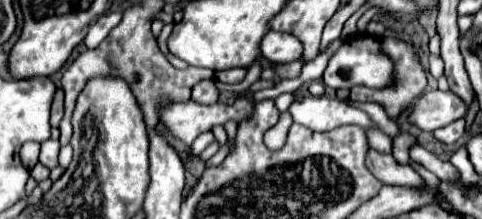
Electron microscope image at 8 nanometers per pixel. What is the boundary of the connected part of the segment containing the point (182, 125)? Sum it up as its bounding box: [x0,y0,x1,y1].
[157,99,253,145]

